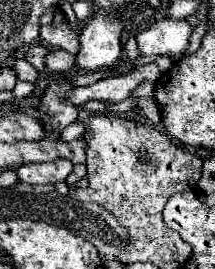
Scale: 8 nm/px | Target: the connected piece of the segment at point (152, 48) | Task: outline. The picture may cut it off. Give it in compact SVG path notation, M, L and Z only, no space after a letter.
M162 18L158 24L154 24L154 28L148 28L136 34L138 50L142 56L148 56L148 58L156 58L162 54L180 56L188 46L190 34L192 34L192 28L186 24L186 20Z

